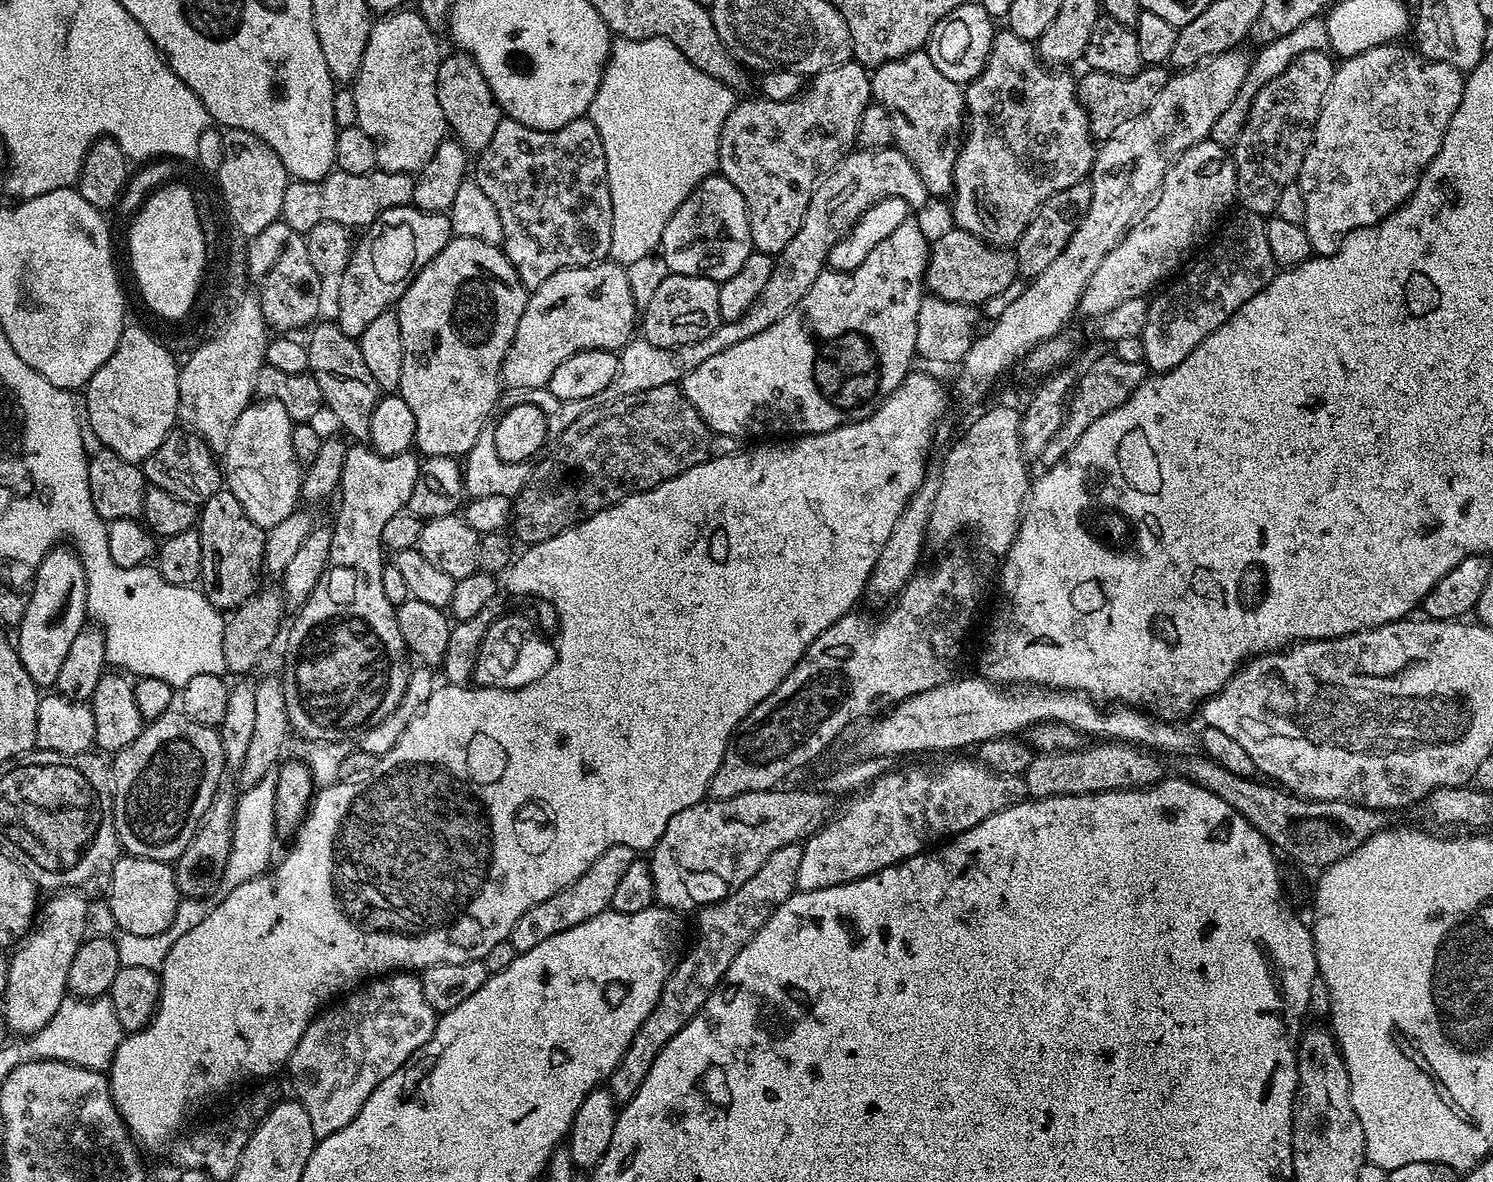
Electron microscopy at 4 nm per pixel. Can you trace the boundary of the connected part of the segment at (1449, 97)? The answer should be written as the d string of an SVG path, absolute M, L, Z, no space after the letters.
M1393 42L1374 46L1357 56L1341 59L1335 65L1330 78L1330 90L1326 90L1326 98L1322 102L1322 110L1318 114L1316 129L1312 132L1312 144L1302 162L1302 170L1298 177L1302 198L1306 198L1306 218L1303 226L1312 243L1313 253L1317 256L1332 256L1336 252L1336 247L1340 245L1341 239L1348 233L1366 226L1374 226L1379 220L1386 219L1393 210L1401 208L1410 199L1420 184L1422 174L1428 169L1430 162L1442 146L1442 138L1450 126L1450 118L1454 118L1454 110L1458 110L1458 102L1462 102L1465 73L1446 62L1434 62L1426 59L1423 54L1416 51L1415 47L1403 48L1402 45L1403 43Z

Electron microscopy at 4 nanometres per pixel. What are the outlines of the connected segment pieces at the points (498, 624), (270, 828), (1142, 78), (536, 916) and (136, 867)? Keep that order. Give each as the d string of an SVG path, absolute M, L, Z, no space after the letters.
M522 614L495 617L476 652L472 680L477 687L520 689L542 678L556 661L556 647L540 634L537 626Z
M269 774L262 782L245 789L236 798L234 830L230 842L230 858L226 858L226 870L222 881L225 889L242 886L254 878L265 875L273 867L272 847L276 844L276 777Z
M1145 66L1133 76L1115 76L1091 70L1085 73L1084 77L1079 77L1076 96L1088 112L1093 137L1098 140L1108 139L1120 126L1145 112L1150 102L1158 98L1162 86L1166 86L1170 75L1169 69L1164 66Z
M610 846L610 850L603 852L590 866L590 870L582 874L582 878L558 890L558 894L530 906L530 910L526 910L526 914L522 914L522 918L518 918L518 922L514 922L512 927L510 939L516 953L534 950L534 946L542 946L546 938L554 938L554 934L562 934L562 930L570 930L570 926L578 926L578 922L586 922L586 918L594 918L609 911L618 882L630 867L630 862L637 858L637 849L630 846Z
M127 854L114 862L107 896L112 920L117 924L115 927L130 934L162 934L162 930L174 922L174 914L182 899L171 863Z

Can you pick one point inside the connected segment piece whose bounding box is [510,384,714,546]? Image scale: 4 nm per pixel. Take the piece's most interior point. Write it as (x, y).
(637, 442)

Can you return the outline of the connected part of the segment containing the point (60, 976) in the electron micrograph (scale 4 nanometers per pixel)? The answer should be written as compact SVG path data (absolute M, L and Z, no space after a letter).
M60 890L49 896L52 897L45 904L43 901L39 909L39 923L23 937L8 962L6 994L2 997L2 1019L8 1023L9 1033L20 1038L27 1038L42 1030L42 1026L46 1026L46 1022L58 1014L58 1006L62 1006L64 997L69 995L70 962L74 962L78 946L90 932L89 897L85 893L79 890Z

